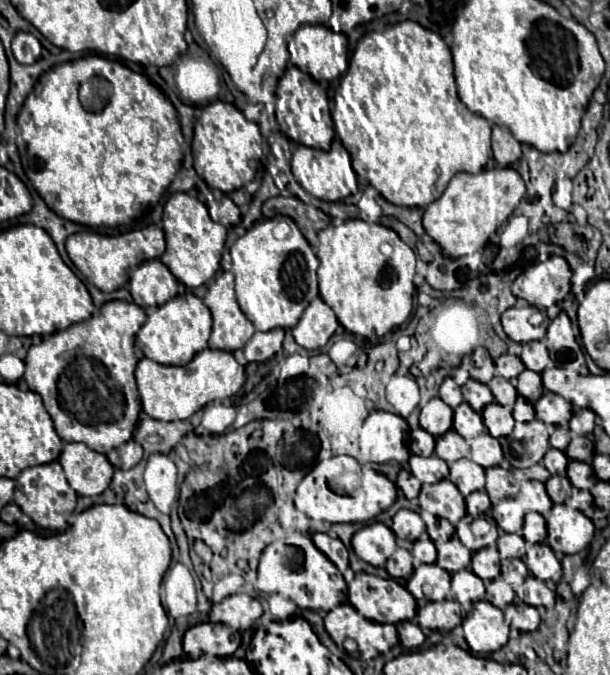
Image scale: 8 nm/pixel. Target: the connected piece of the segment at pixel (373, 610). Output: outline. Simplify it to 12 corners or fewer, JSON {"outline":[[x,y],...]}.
{"outline":[[355,575],[349,603],[377,623],[411,621],[417,601],[405,587]]}

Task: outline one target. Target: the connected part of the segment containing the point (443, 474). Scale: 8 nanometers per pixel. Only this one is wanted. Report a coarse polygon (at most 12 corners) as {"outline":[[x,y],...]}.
{"outline":[[409,459],[409,471],[421,483],[449,477],[443,459]]}

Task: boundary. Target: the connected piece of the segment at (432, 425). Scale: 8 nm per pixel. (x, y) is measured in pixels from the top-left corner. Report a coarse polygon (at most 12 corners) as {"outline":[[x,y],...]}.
{"outline":[[433,397],[419,411],[419,425],[433,437],[453,427],[453,409]]}

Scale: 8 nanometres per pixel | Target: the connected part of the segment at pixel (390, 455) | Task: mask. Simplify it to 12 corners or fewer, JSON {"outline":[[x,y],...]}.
{"outline":[[371,411],[359,435],[369,463],[411,457],[407,421]]}

